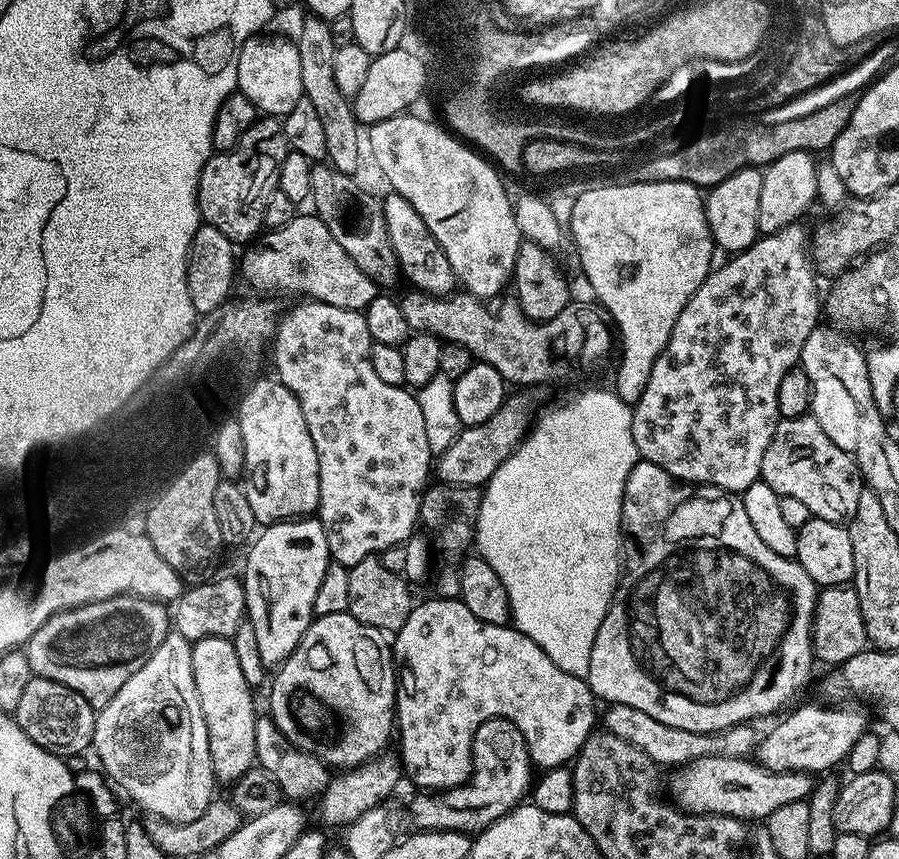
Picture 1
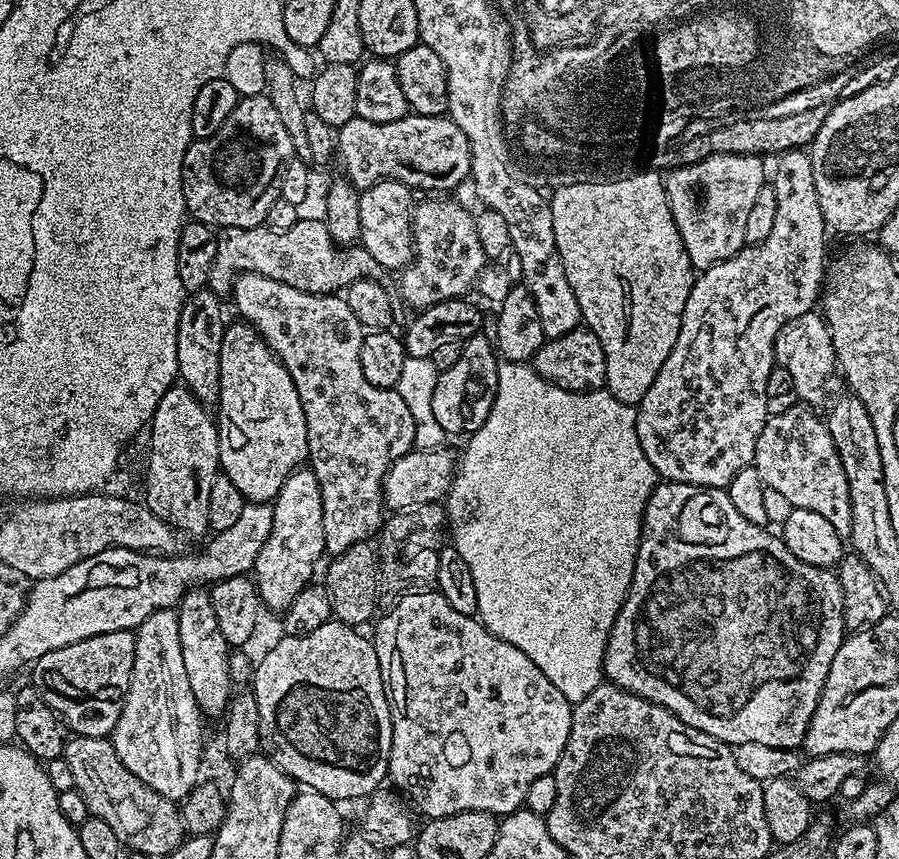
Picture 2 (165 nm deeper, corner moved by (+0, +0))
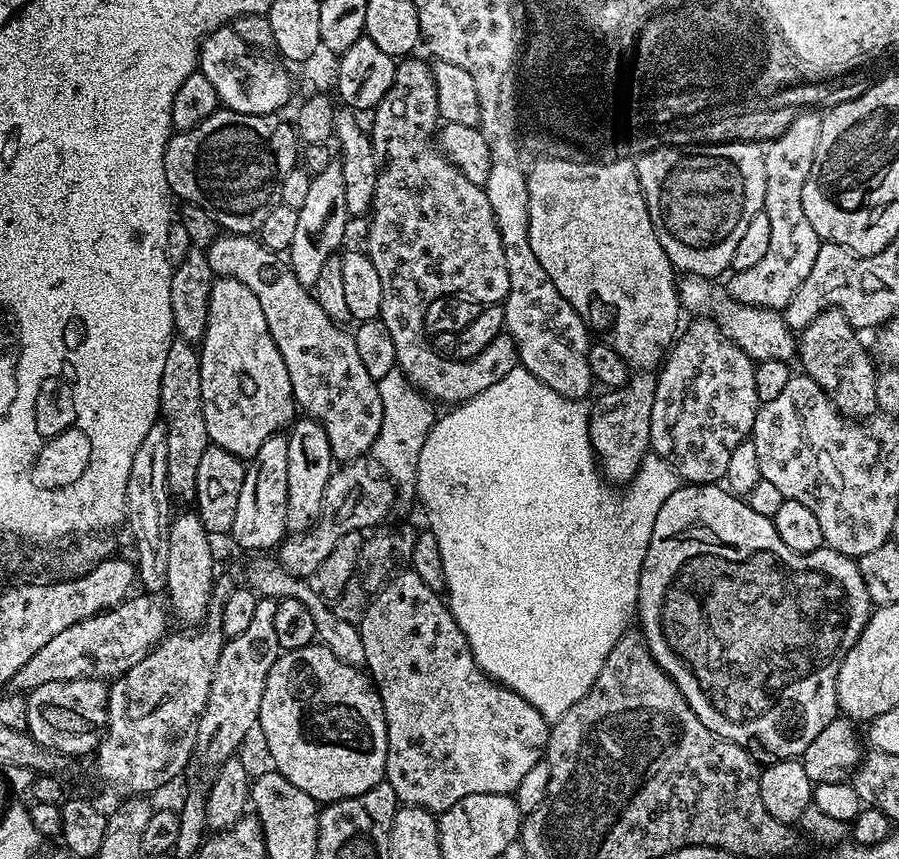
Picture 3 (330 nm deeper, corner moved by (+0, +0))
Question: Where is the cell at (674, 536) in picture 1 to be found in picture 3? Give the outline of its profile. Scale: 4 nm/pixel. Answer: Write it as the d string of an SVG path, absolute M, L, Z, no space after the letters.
M685 483L676 488L670 498L659 501L655 509L654 534L650 534L650 546L642 562L642 574L638 582L638 628L648 644L650 654L656 659L656 665L676 683L678 690L682 690L686 702L690 702L690 710L698 714L698 722L723 740L732 740L741 746L751 745L751 740L757 740L766 751L773 752L773 757L800 758L818 734L838 716L838 670L842 666L842 658L846 658L850 646L854 646L858 634L862 634L873 608L866 594L866 582L862 582L860 565L853 557L838 554L827 546L813 552L790 550L790 546L778 538L778 530L769 517L750 510L748 503L732 495L727 487L719 483Z

